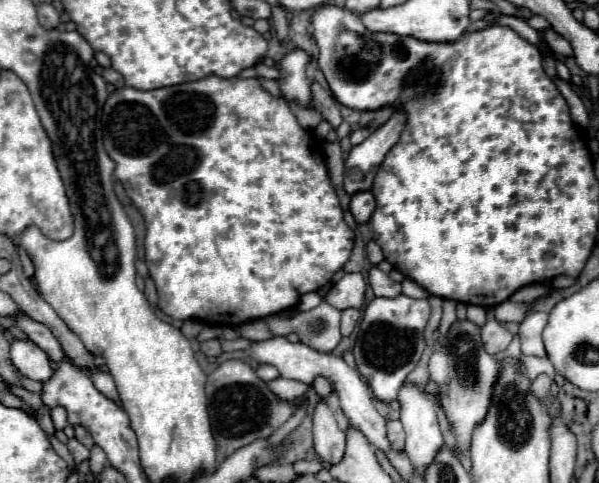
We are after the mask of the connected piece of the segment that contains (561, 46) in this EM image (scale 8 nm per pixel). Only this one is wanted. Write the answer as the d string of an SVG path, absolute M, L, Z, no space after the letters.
M553 28L543 30L543 32L541 32L541 36L543 36L545 44L553 50L553 54L557 54L557 56L571 56L571 54L573 54L571 44L569 44L561 34L557 34Z

